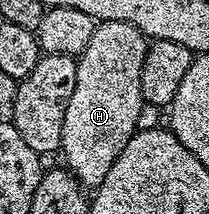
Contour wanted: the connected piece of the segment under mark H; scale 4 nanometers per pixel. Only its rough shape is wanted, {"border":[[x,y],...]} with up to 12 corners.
{"border":[[98,21],[60,157],[87,190],[139,128],[148,39]]}

